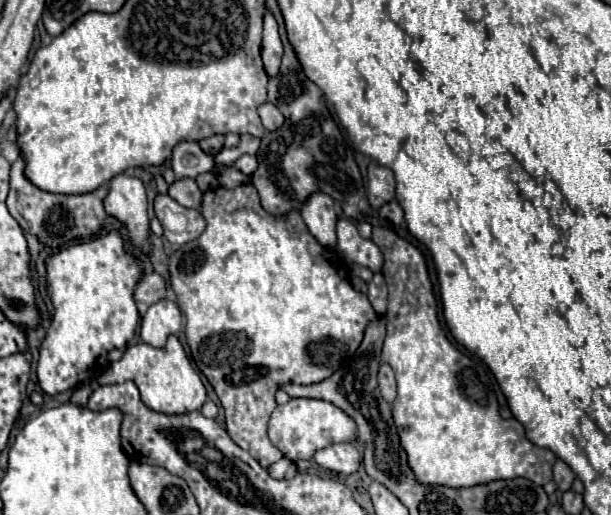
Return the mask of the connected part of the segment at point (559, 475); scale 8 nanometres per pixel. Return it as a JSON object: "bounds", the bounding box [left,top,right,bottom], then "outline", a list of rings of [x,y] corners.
{"bounds":[553,460,575,492],"outline":[[[557,460],[553,466],[553,480],[561,492],[567,492],[571,490],[571,484],[575,480],[575,472],[563,460]]]}

